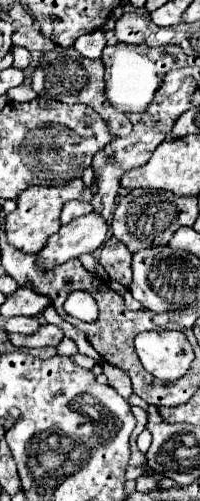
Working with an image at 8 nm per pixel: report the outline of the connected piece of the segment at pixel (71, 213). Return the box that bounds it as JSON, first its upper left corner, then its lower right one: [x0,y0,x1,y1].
[61,201,93,225]

